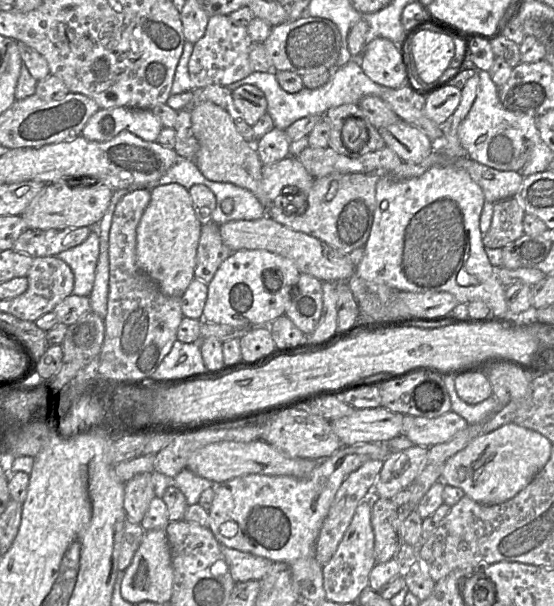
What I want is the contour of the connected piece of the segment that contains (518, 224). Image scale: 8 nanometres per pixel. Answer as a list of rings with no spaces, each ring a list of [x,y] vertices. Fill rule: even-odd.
[[[518,196],[500,200],[493,205],[489,230],[483,234],[485,248],[503,248],[524,234],[525,211]]]

